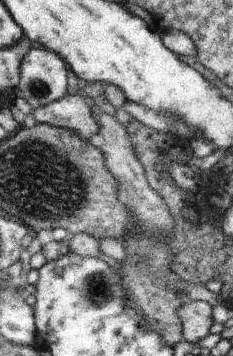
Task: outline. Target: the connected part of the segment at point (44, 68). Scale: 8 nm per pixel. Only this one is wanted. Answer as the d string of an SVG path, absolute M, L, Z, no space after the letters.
M43 46L32 47L19 67L18 95L31 105L31 111L59 101L68 94L67 73L59 55Z

